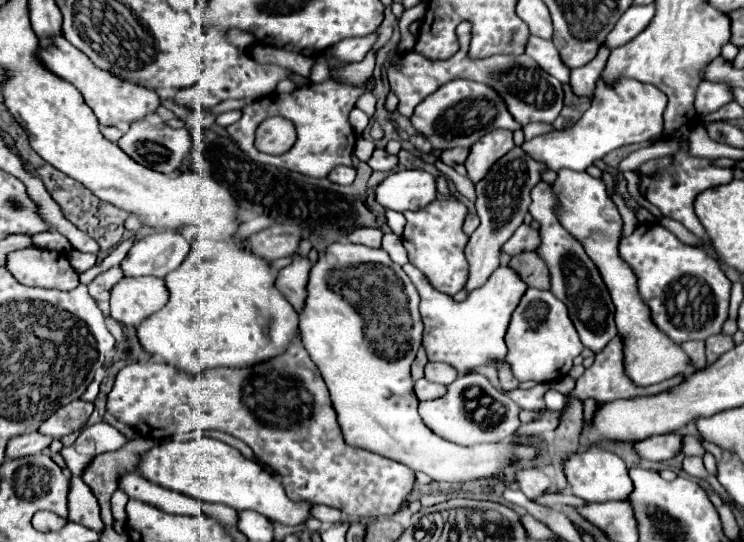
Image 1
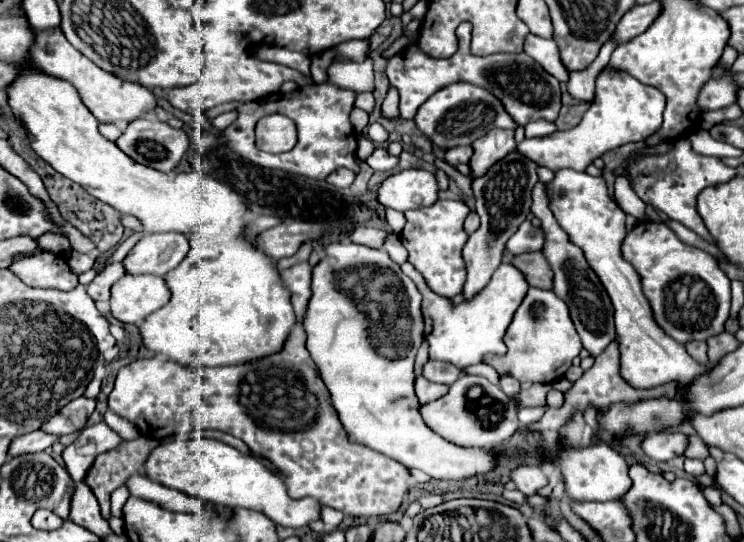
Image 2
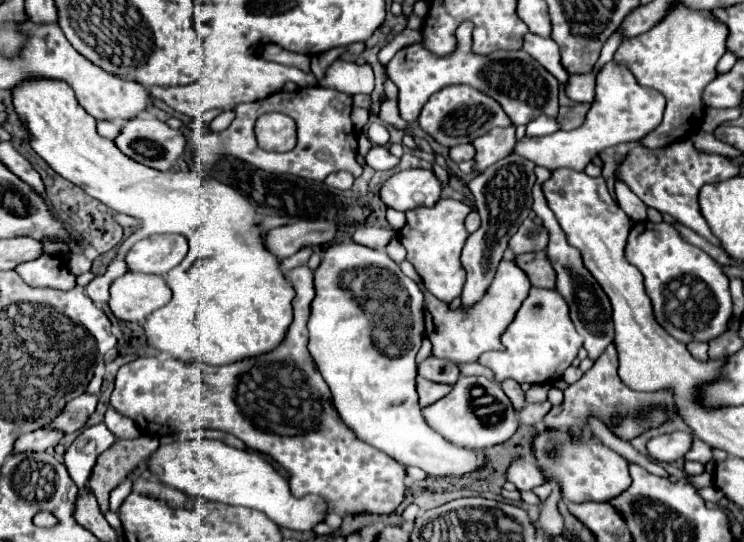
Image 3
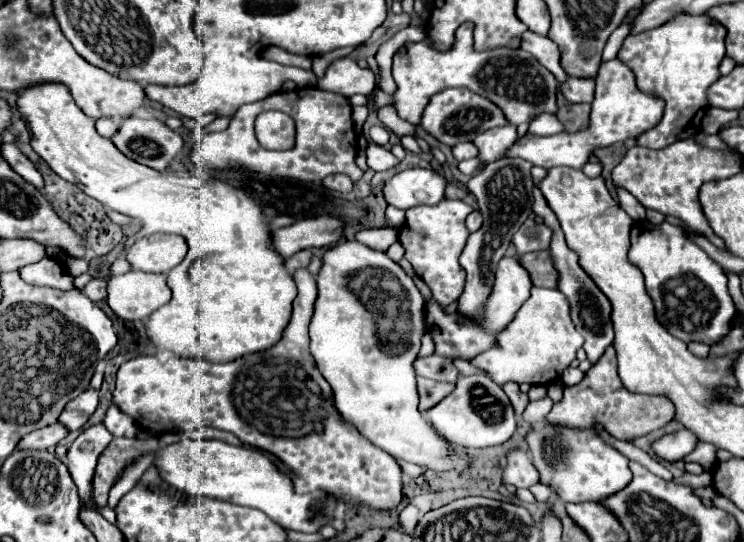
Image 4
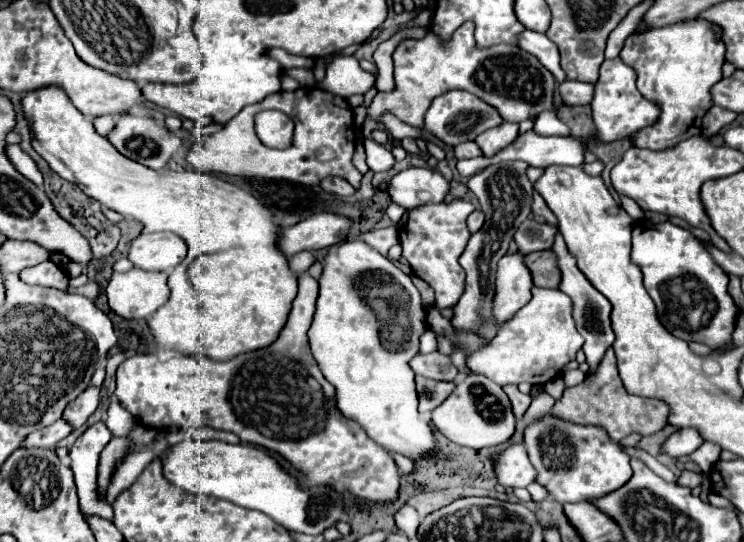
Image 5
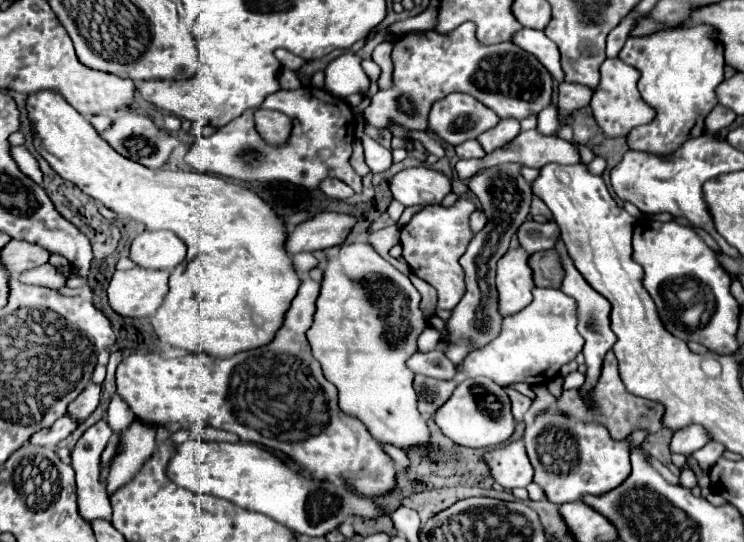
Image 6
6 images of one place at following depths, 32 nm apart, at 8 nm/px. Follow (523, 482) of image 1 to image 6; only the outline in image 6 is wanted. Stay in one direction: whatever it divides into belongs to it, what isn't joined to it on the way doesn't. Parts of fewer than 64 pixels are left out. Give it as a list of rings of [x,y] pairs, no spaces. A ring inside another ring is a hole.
[[[512,442],[506,448],[498,448],[486,454],[486,462],[494,480],[502,488],[528,486],[534,478],[534,468],[526,456],[524,442]]]

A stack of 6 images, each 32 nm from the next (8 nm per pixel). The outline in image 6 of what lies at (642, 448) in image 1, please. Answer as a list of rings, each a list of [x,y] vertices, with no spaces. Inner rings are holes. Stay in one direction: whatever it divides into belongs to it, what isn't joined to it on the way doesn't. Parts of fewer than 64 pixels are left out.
[[[688,426],[688,428],[680,428],[672,434],[668,448],[672,454],[692,454],[698,448],[702,448],[706,442],[708,442],[708,436],[704,436],[704,428]]]

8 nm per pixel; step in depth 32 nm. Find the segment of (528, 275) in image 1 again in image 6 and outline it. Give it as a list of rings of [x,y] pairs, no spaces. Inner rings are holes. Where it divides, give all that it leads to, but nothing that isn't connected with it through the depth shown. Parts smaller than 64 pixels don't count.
[[[544,250],[544,252],[534,252],[528,258],[528,264],[534,272],[534,282],[540,288],[560,288],[564,270],[560,266],[560,258],[556,250]]]

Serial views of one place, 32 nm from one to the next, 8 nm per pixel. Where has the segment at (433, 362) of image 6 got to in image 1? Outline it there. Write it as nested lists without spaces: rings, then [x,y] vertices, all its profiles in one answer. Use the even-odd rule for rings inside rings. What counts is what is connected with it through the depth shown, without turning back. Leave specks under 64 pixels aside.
[[[428,362],[426,368],[424,368],[424,376],[430,382],[448,386],[458,378],[458,372],[454,368],[448,368],[448,364],[432,364],[432,362]]]

